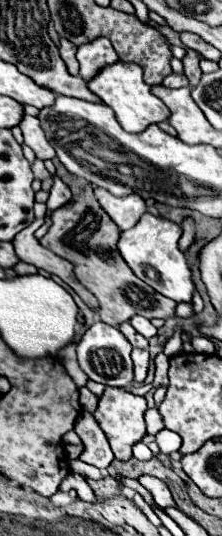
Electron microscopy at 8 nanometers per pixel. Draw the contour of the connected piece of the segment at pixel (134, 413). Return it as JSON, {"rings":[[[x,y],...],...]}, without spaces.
{"rings":[[[106,387],[102,399],[98,401],[98,409],[94,411],[94,419],[100,425],[100,429],[104,431],[114,457],[118,461],[128,461],[132,459],[132,445],[136,445],[138,441],[144,439],[146,435],[146,423],[144,423],[144,411],[146,411],[146,399],[132,395],[124,389],[116,389],[116,387]]]}

